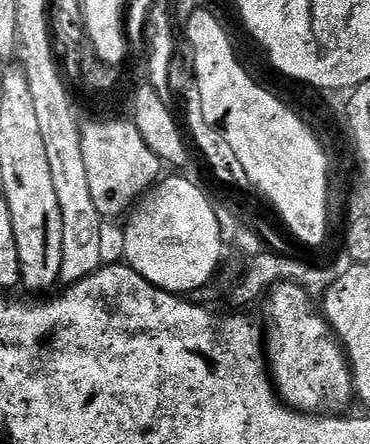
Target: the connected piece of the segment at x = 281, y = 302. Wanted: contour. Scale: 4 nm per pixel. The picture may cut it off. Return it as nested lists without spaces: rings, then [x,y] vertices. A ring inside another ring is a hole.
[[[278,283],[267,293],[263,304],[266,359],[279,399],[287,407],[309,414],[347,409],[344,407],[354,400],[352,366],[321,309],[312,305],[313,297],[299,284]]]

